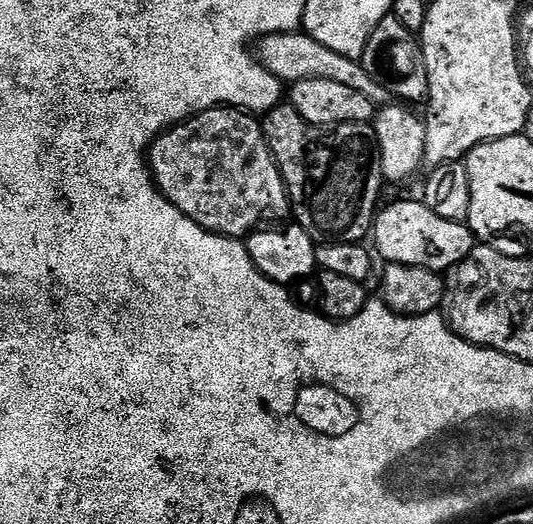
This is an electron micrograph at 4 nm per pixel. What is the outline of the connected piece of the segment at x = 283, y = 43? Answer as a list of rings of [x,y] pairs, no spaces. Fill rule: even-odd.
[[[287,31],[284,35],[264,35],[262,39],[258,40],[253,54],[261,66],[269,69],[269,73],[273,73],[276,79],[284,84],[290,85],[310,79],[337,81],[341,85],[347,86],[348,89],[357,89],[357,93],[365,93],[365,97],[369,97],[371,102],[376,105],[388,102],[387,90],[381,85],[377,85],[377,81],[373,81],[373,77],[369,77],[369,73],[365,73],[360,60],[350,59],[342,56],[341,53],[335,53],[333,49],[321,45],[309,34]]]

